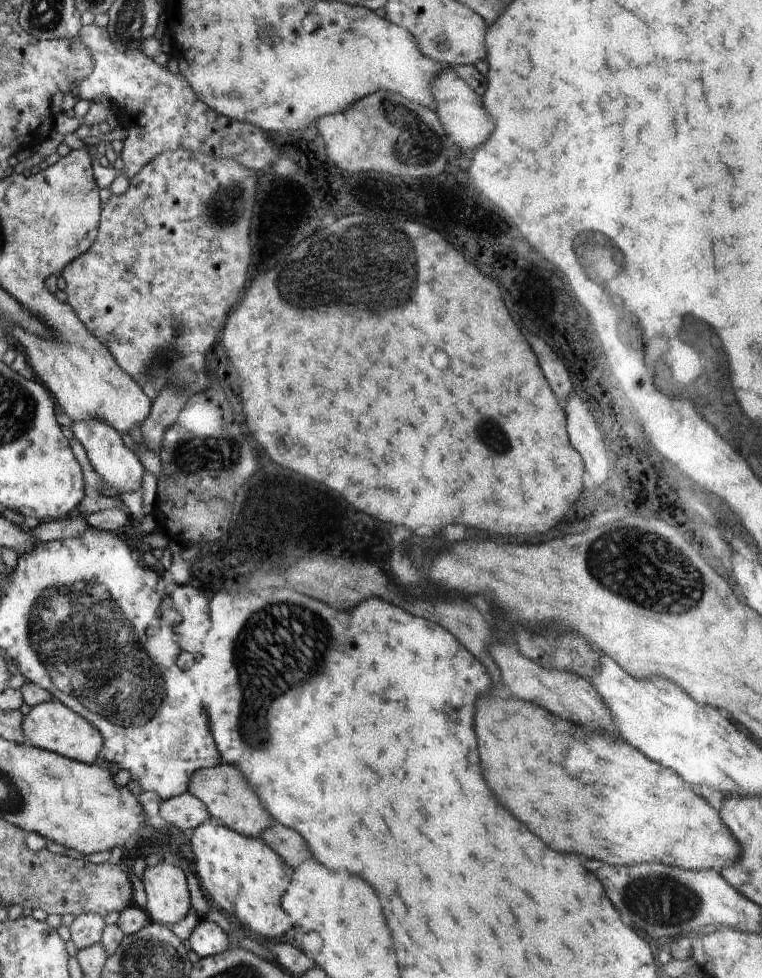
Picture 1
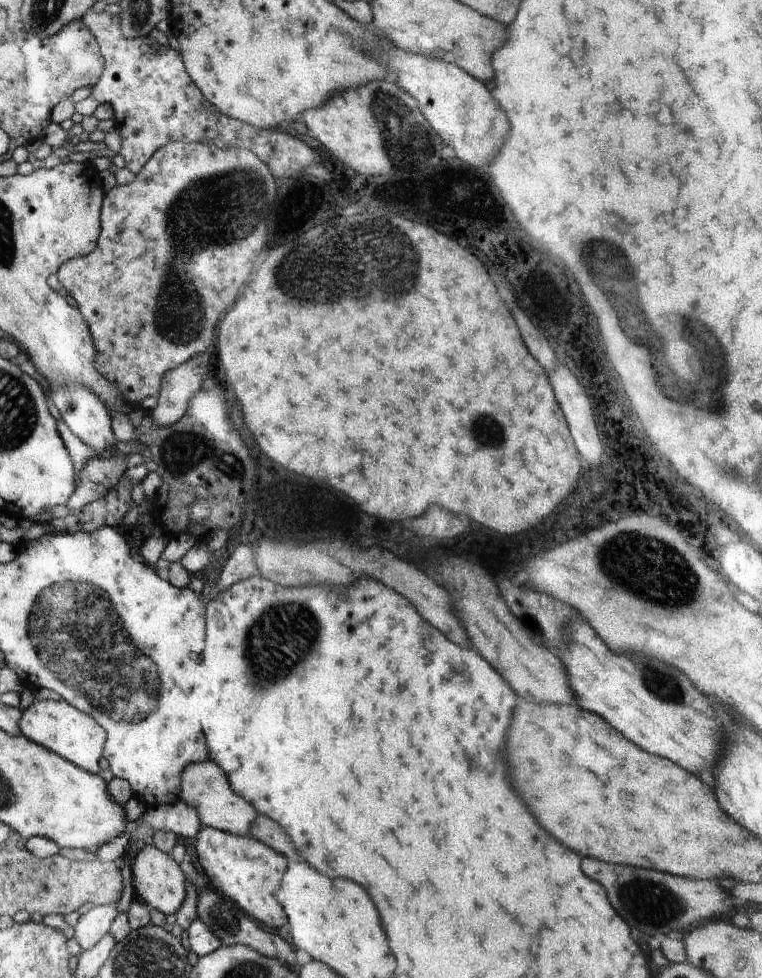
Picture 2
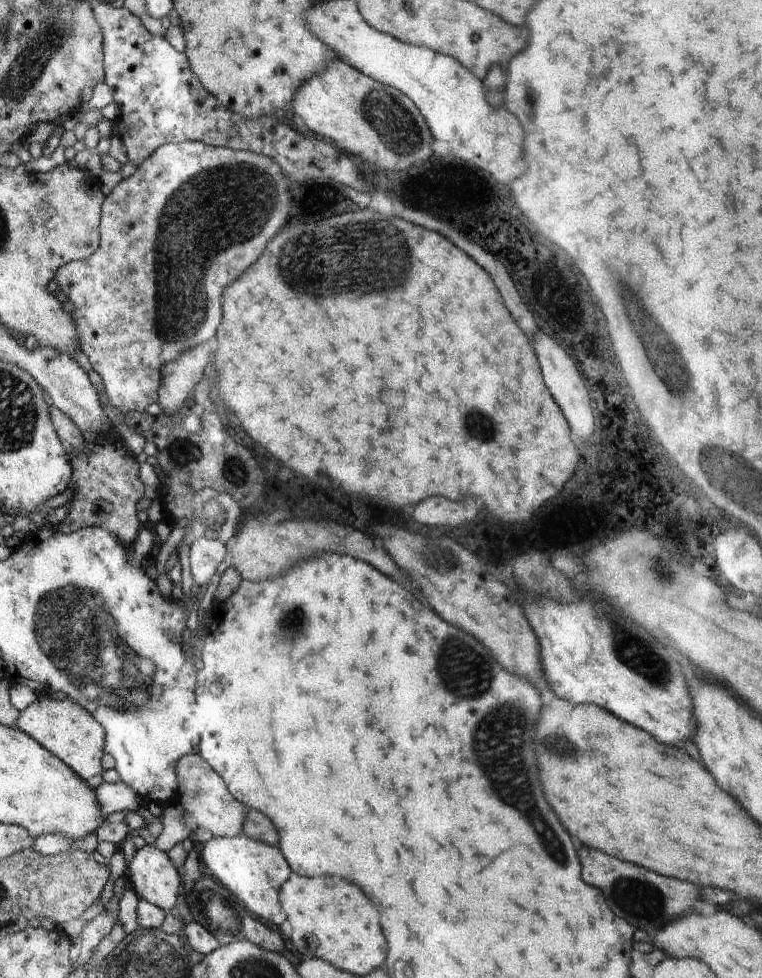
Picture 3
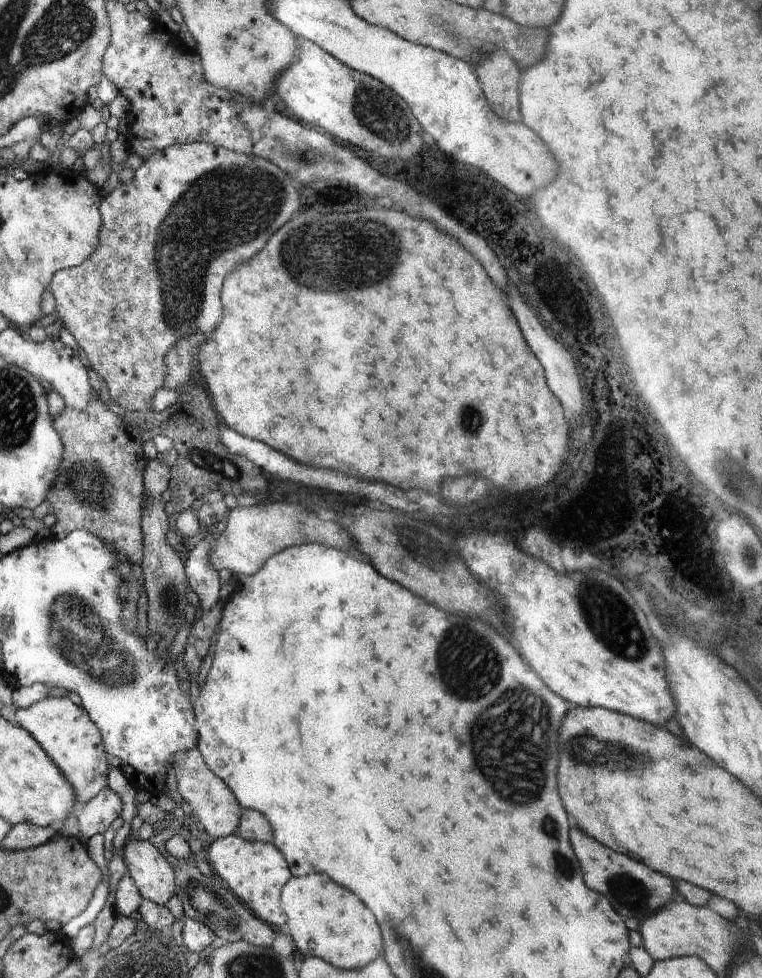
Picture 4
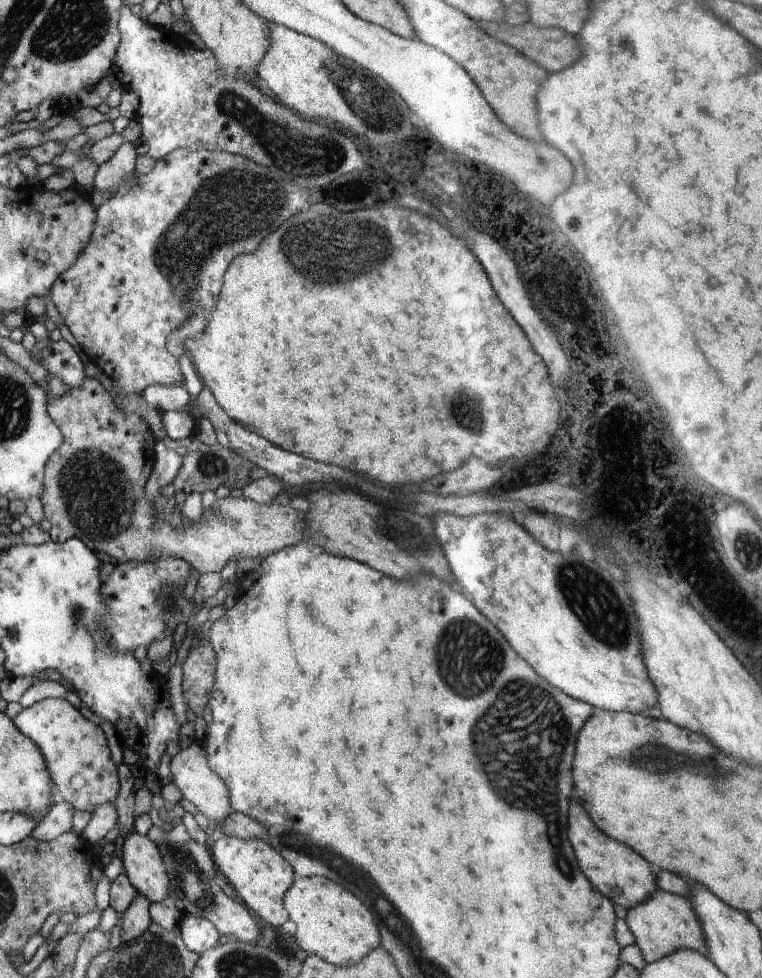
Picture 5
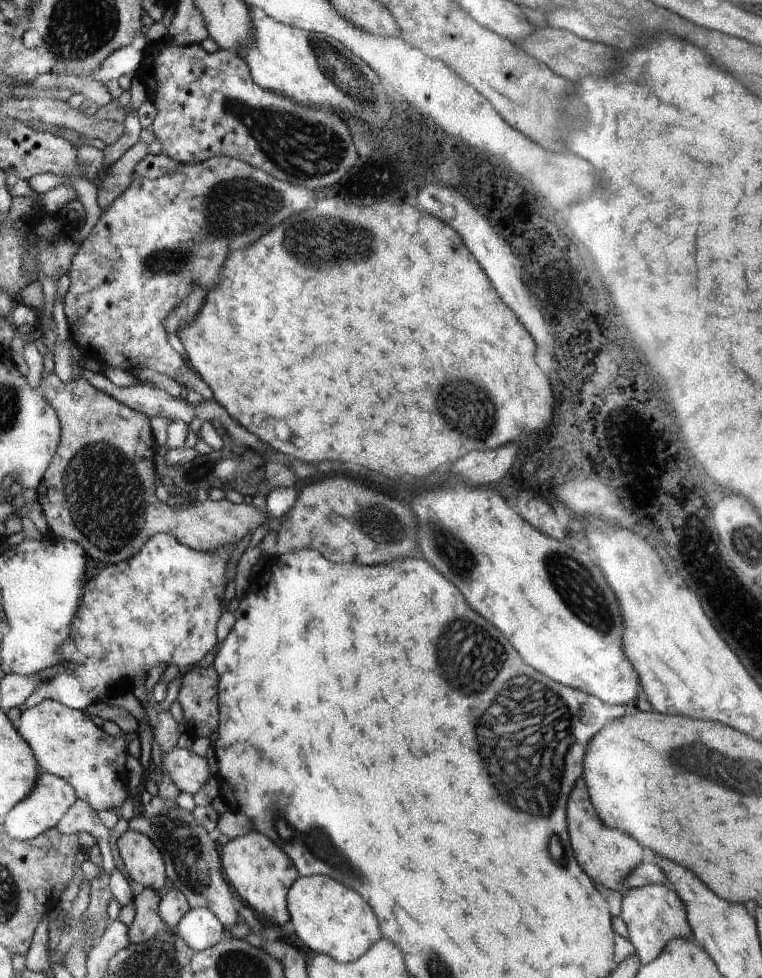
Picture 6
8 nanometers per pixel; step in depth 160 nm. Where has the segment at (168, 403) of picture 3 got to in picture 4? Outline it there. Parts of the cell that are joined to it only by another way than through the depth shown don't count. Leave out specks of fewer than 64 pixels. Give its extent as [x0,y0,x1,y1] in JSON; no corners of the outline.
[164,331,206,390]

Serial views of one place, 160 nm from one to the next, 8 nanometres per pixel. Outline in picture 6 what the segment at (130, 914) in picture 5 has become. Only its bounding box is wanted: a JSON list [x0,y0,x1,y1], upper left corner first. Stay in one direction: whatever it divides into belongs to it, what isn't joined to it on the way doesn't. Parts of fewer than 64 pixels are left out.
[128,888,165,945]

